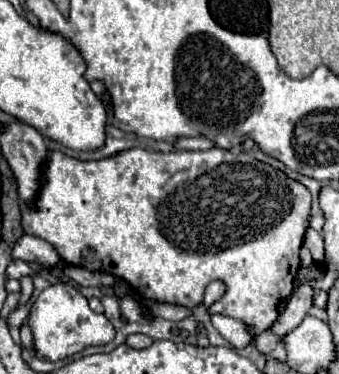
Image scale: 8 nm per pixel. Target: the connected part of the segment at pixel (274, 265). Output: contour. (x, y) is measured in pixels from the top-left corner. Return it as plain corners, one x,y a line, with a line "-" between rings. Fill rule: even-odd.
131,148
131,150
119,152
117,156
97,160
97,162
95,160
81,162
81,160
69,158
63,152
55,150
55,152
51,152
49,162
45,164
43,176
45,176
45,184
43,184
43,190
39,192
37,202
33,204
35,212
31,212
29,206
23,208
23,230
27,234
35,234
35,236
51,242
59,250
59,256
66,263
91,271
115,274
115,276
127,280
138,294
147,300
165,302
165,304
179,304
179,306
187,306
187,308
195,308
203,302
203,290
211,280
223,280
227,284
227,292
219,302
215,302
209,308
211,315
223,314
229,318
237,318
253,330
253,336
261,334
263,330
269,330
277,322
277,316
279,316
277,306
281,300
289,298
289,294
293,290
293,280
295,280
299,264
301,264
299,250
301,250
303,236
305,236
305,232
309,228
309,220
311,220
311,194
301,182
287,178
281,170
255,160
247,152
239,152
235,156
231,150
223,150
223,148
211,148
205,152
181,150
181,152
167,152
167,154
165,152
149,152
143,148

